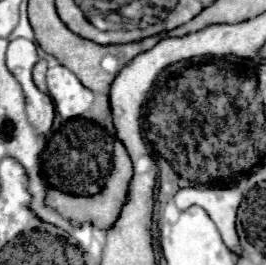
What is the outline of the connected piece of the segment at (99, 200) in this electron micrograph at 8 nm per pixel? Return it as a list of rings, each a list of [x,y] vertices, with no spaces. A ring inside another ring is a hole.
[[[111,136],[113,144],[113,160],[111,160],[111,172],[105,176],[105,186],[97,196],[77,196],[77,194],[67,194],[67,192],[53,192],[47,196],[47,204],[57,208],[63,216],[71,218],[73,222],[93,222],[99,228],[111,226],[115,222],[115,214],[119,212],[119,206],[123,204],[123,198],[127,196],[127,178],[131,178],[131,160],[127,158],[127,152],[123,144]]]

